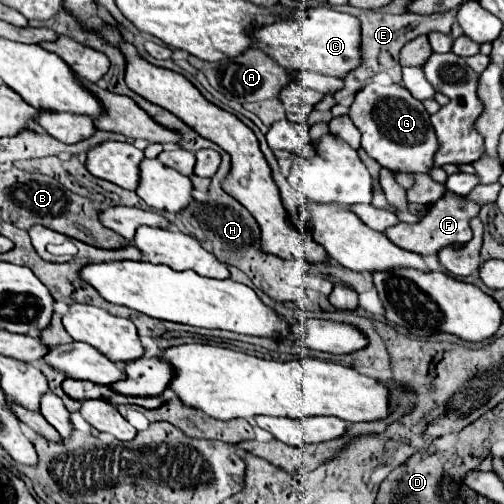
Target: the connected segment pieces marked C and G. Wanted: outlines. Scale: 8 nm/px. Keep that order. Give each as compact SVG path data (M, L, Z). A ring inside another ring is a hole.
M329 6L293 10L287 14L287 20L253 32L255 44L259 44L263 52L269 52L277 64L289 70L309 70L335 78L345 78L353 68L361 66L361 22L355 16L337 12Z
M367 84L361 92L357 92L349 108L349 118L361 130L361 148L389 172L427 174L435 166L433 156L439 144L429 120L429 112L423 108L421 100L413 98L411 92L401 84Z

